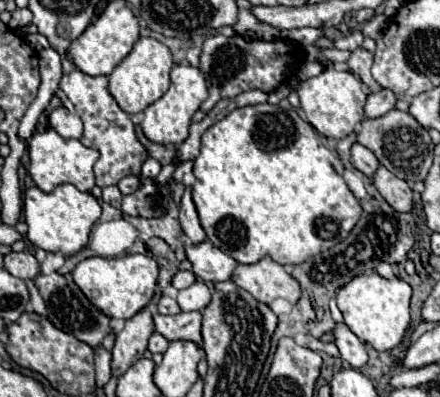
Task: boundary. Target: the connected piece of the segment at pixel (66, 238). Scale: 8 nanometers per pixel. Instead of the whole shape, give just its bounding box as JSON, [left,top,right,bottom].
[24,185,102,255]

